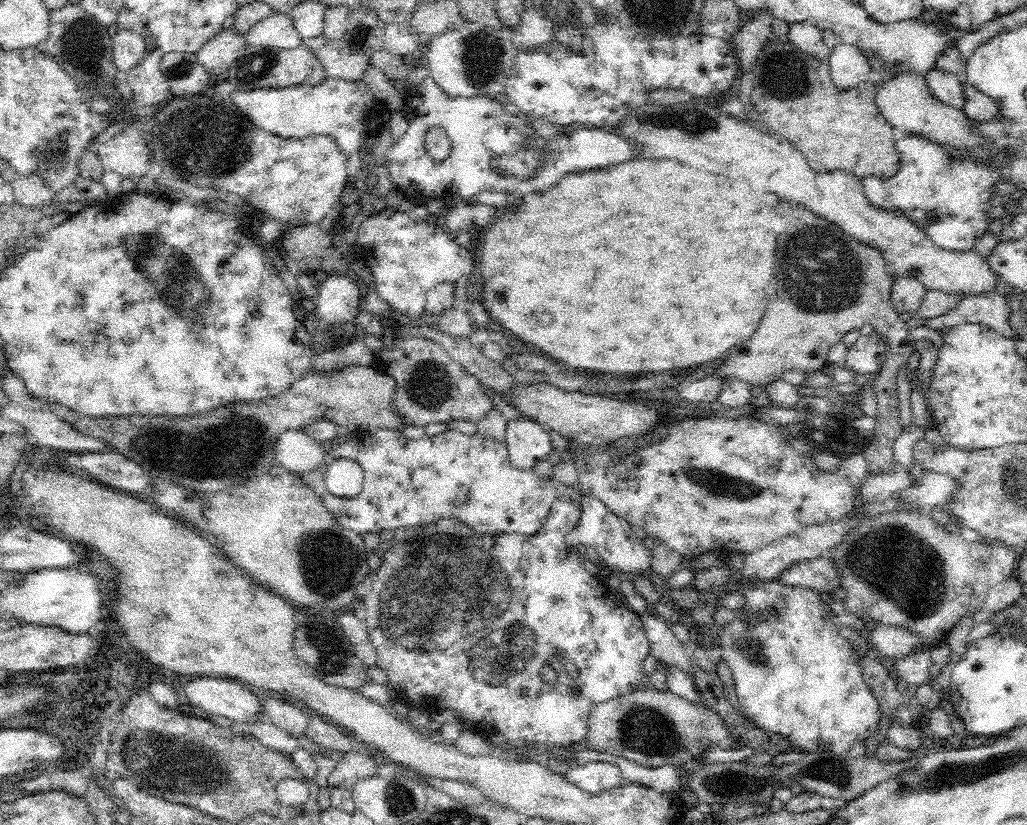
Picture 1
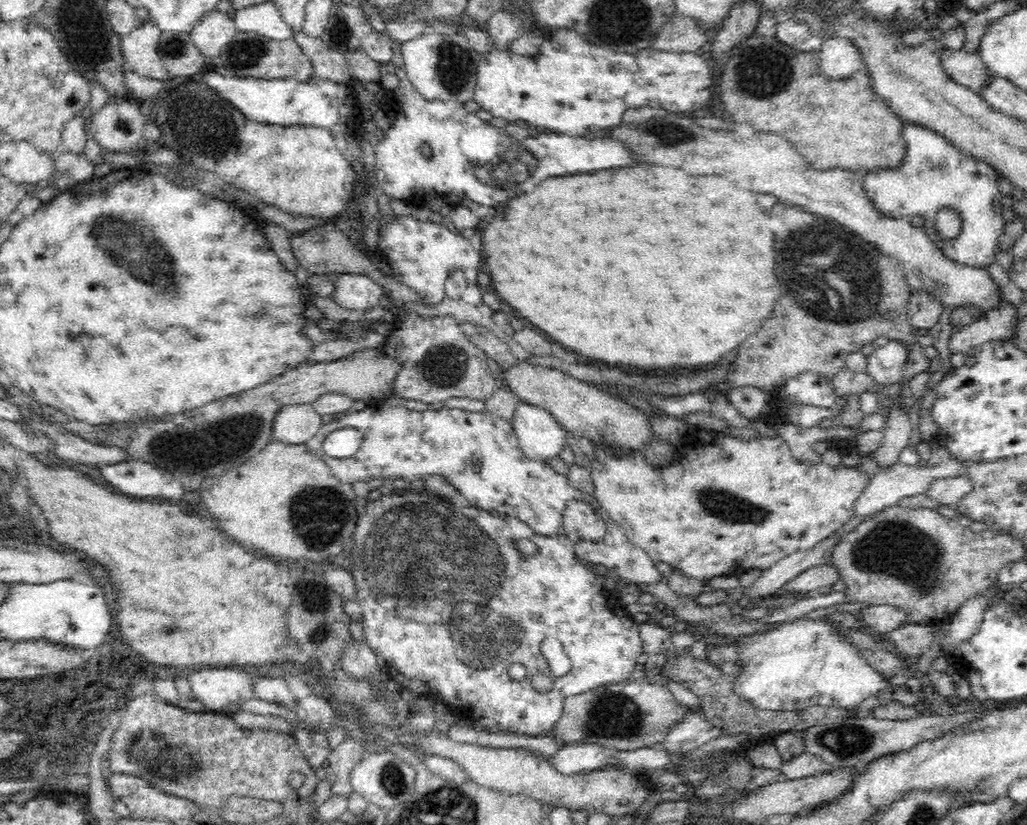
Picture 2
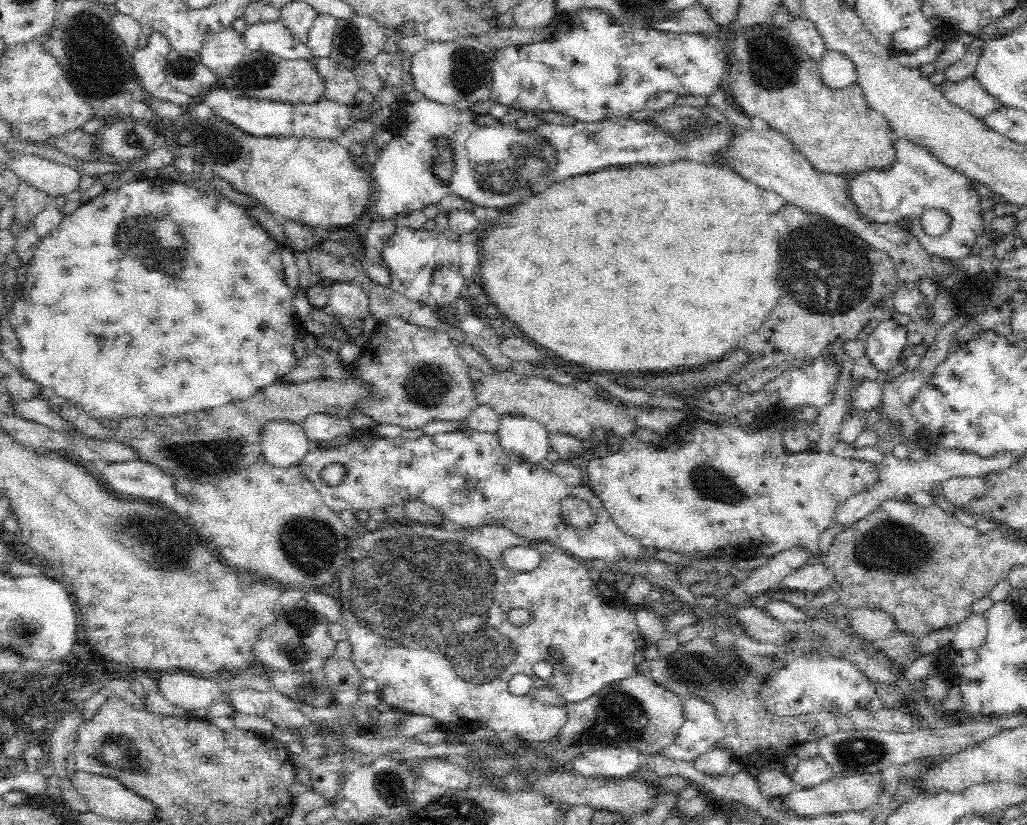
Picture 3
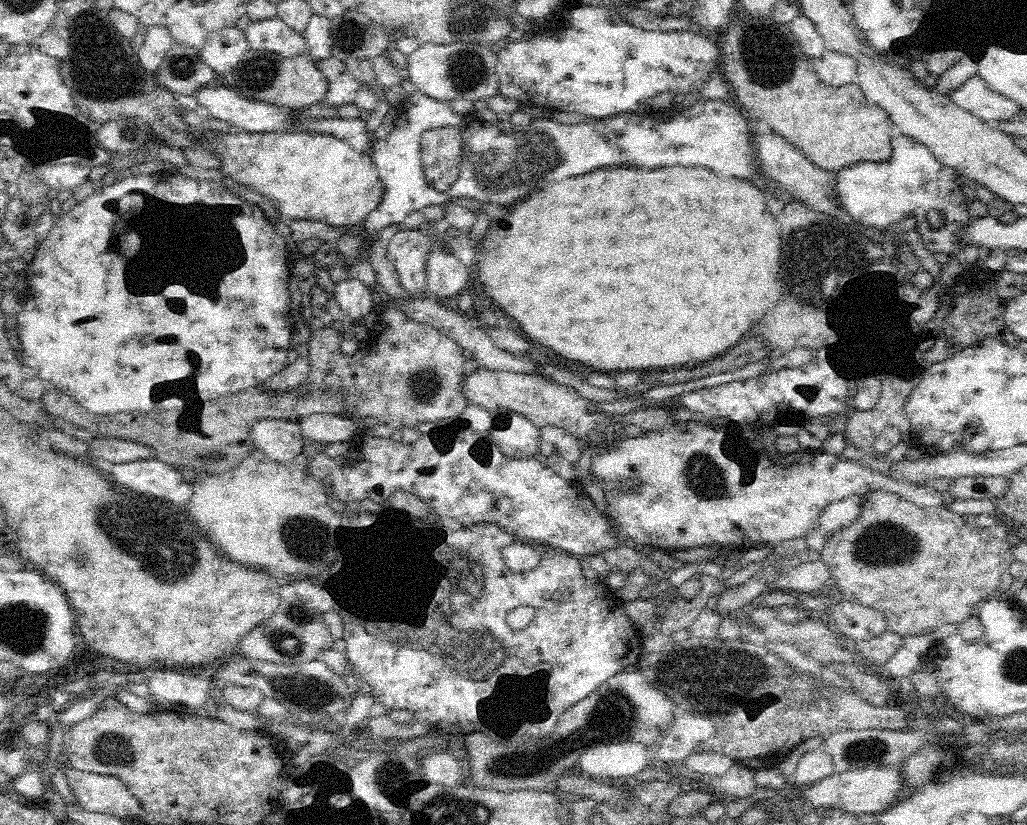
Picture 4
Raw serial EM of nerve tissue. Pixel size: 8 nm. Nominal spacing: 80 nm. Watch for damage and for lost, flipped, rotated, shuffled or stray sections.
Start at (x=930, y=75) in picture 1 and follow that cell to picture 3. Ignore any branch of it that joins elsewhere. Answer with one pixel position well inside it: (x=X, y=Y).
(x=971, y=95)

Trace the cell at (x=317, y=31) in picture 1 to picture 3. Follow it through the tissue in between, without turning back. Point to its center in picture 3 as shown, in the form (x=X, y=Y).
(x=297, y=16)

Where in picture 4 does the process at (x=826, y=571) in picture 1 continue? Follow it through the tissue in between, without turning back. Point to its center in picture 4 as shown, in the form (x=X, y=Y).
(x=809, y=577)

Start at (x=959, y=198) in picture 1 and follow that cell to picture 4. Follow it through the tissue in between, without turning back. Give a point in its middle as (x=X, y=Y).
(x=912, y=183)

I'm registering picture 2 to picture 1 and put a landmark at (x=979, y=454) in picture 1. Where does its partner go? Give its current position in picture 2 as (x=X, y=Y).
(x=986, y=461)

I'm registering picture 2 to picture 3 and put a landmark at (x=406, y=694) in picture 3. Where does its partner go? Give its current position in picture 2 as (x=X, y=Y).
(x=407, y=674)

